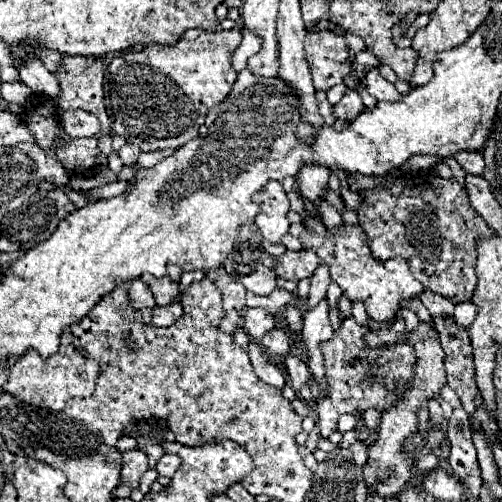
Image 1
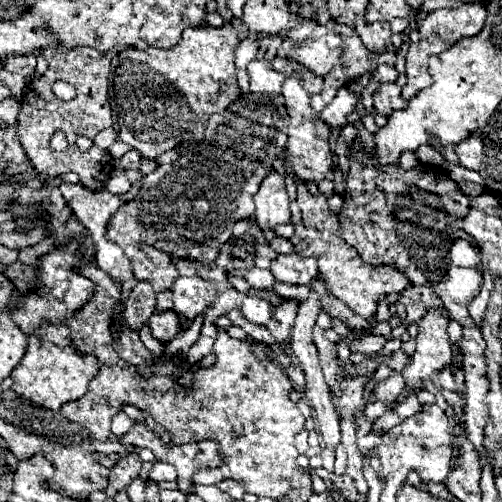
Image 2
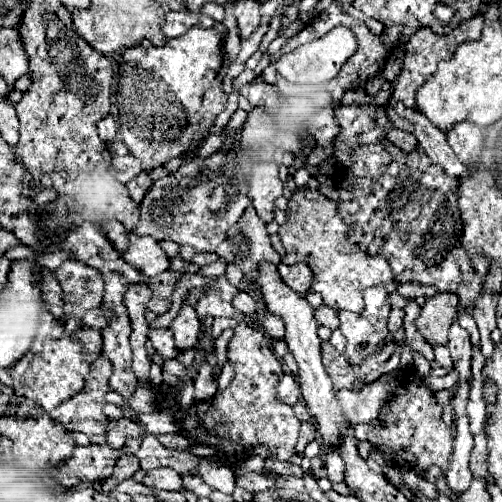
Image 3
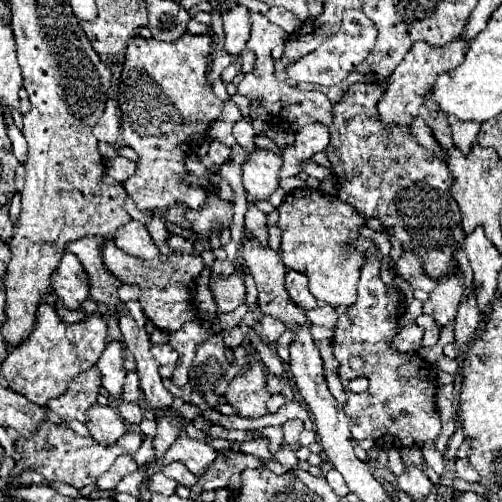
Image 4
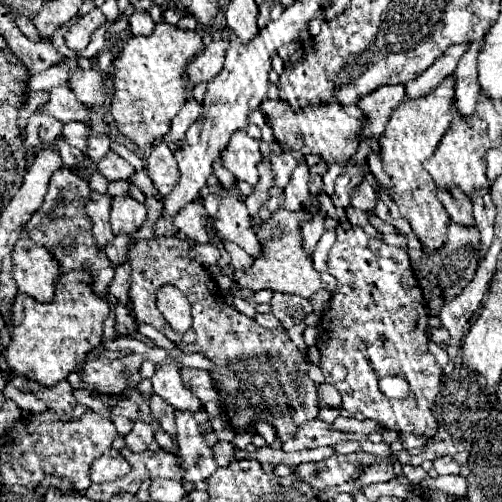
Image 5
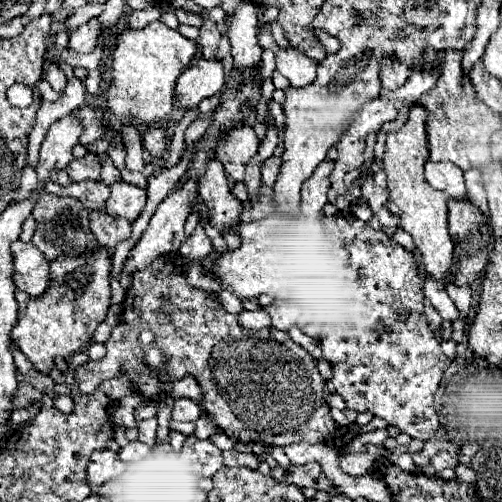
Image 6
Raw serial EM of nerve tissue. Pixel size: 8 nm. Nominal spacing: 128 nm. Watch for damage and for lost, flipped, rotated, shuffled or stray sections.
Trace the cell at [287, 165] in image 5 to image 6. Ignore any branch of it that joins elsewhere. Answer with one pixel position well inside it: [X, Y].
[269, 172]

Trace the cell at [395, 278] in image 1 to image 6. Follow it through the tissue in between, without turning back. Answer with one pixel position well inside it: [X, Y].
[264, 264]

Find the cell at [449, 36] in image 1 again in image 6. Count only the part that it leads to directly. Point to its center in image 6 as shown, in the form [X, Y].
[424, 212]

